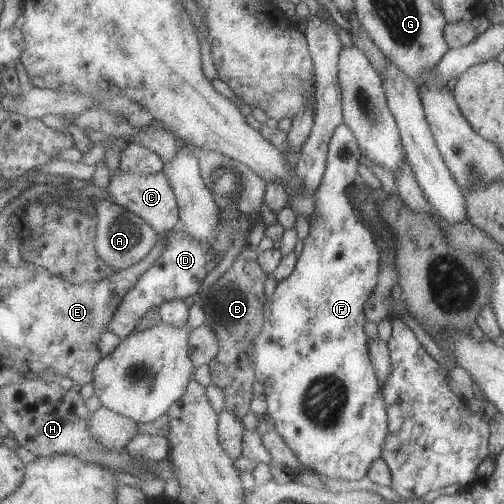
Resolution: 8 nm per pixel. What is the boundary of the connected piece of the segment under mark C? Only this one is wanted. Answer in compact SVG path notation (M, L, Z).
M117 168L113 174L109 174L109 182L105 186L110 201L148 221L160 236L180 226L176 196L163 171L140 176L122 172Z

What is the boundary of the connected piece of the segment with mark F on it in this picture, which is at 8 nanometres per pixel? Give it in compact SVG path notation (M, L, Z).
M340 124L334 131L329 142L327 150L326 172L321 180L320 186L315 190L316 194L316 212L310 218L310 232L308 238L304 240L302 254L298 256L298 262L295 264L292 274L288 278L277 282L274 294L265 300L263 308L263 323L260 334L254 340L254 358L256 364L255 376L256 381L264 384L264 394L267 401L266 413L275 423L275 431L283 438L284 442L293 450L302 466L306 469L316 471L319 474L325 474L330 478L337 480L362 480L367 477L368 468L374 460L382 456L384 440L388 434L387 412L384 404L384 396L380 390L380 382L376 376L374 365L372 364L368 350L368 338L364 324L366 316L364 309L366 301L371 297L376 285L379 284L380 276L380 253L376 244L376 236L371 229L362 222L362 218L357 210L352 206L351 200L346 194L346 188L351 186L359 179L358 160L361 152L358 146L357 138L351 128L346 124Z

